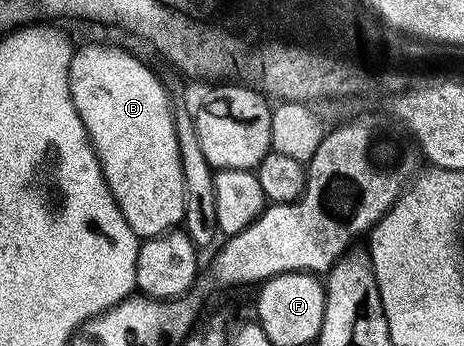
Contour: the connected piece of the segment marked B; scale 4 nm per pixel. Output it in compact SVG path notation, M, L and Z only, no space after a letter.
M84 46L75 51L72 55L72 63L68 65L68 87L70 96L74 100L74 108L82 120L82 124L88 133L88 139L92 141L92 147L96 153L96 159L100 162L100 167L104 173L106 184L122 212L126 216L126 224L136 234L137 238L143 240L153 238L159 234L165 234L167 230L179 227L184 221L183 210L183 176L182 176L182 156L179 155L178 136L175 134L175 122L172 119L173 103L168 102L168 94L164 91L162 83L156 79L156 74L137 55L127 48L119 50L116 46Z

